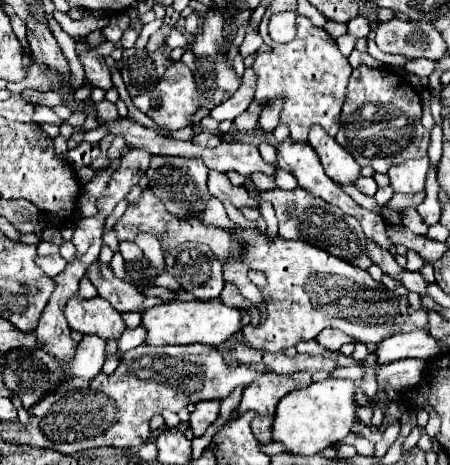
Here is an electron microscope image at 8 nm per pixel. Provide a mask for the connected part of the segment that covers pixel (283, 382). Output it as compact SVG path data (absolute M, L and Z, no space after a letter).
M304 371L292 375L266 373L260 379L256 379L256 383L250 383L244 389L238 413L258 411L258 415L251 422L251 430L262 445L272 443L272 421L278 401L290 391L308 387L310 383L312 383L310 373Z

